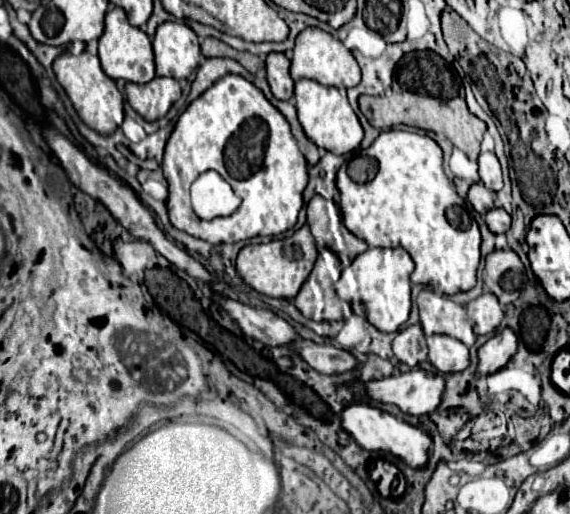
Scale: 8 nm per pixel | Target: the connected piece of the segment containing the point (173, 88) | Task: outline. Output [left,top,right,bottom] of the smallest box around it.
[125,77,181,121]

